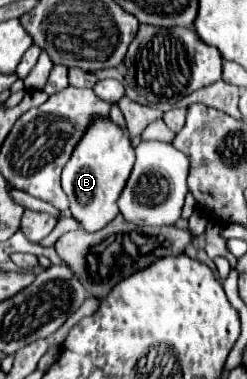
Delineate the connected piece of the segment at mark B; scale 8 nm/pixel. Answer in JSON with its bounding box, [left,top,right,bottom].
[61,118,135,232]

